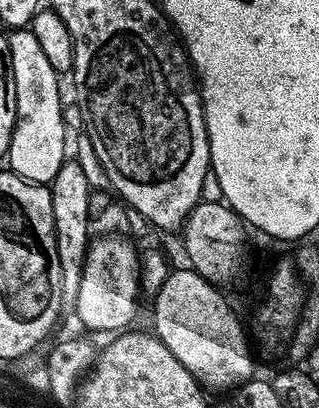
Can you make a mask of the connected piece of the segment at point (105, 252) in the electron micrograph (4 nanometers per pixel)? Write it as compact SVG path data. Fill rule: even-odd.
M107 235L88 246L87 261L83 266L81 286L73 311L93 331L120 332L131 325L129 323L137 313L141 296L141 259L139 253L119 238L117 235Z

